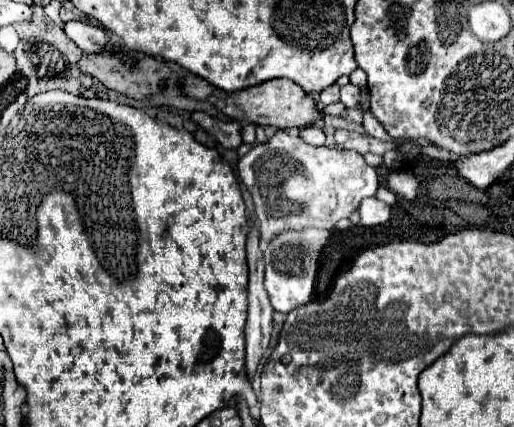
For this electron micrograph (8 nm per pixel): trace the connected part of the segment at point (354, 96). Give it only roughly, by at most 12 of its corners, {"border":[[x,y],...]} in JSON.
{"border":[[354,84],[340,88],[340,102],[346,108],[358,106],[360,88]]}

